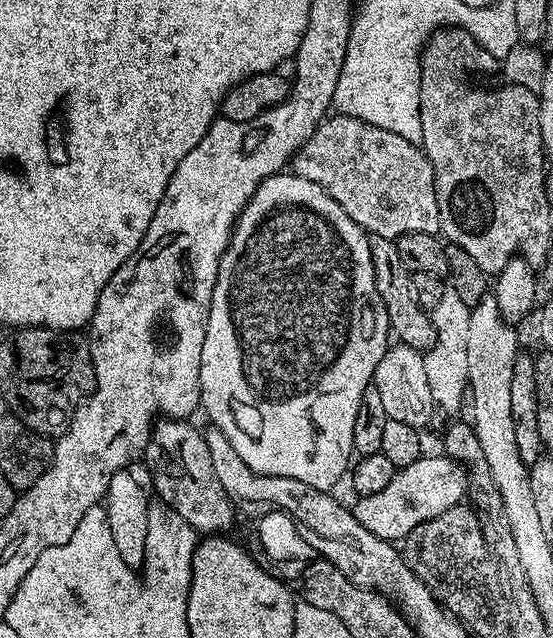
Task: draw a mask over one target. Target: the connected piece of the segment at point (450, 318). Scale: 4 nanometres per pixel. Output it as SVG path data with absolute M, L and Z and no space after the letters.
M450 288L445 289L442 300L431 312L431 320L436 329L436 342L428 350L423 351L426 364L426 380L430 384L430 396L433 407L455 415L460 409L462 400L469 393L468 365L466 364L466 335L470 332L469 306L462 304L458 296Z

